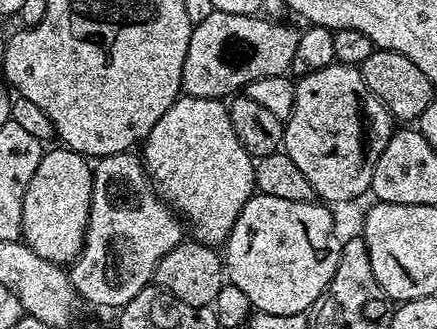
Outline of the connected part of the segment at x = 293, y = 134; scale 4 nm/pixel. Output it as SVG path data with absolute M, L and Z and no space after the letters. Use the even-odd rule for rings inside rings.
M334 64L327 68L319 68L319 72L300 75L296 79L293 91L295 100L291 116L284 122L283 151L303 172L314 195L325 204L349 202L360 194L368 195L375 164L383 148L387 148L387 140L395 129L395 119L389 109L367 88L361 78L360 69L356 66Z

